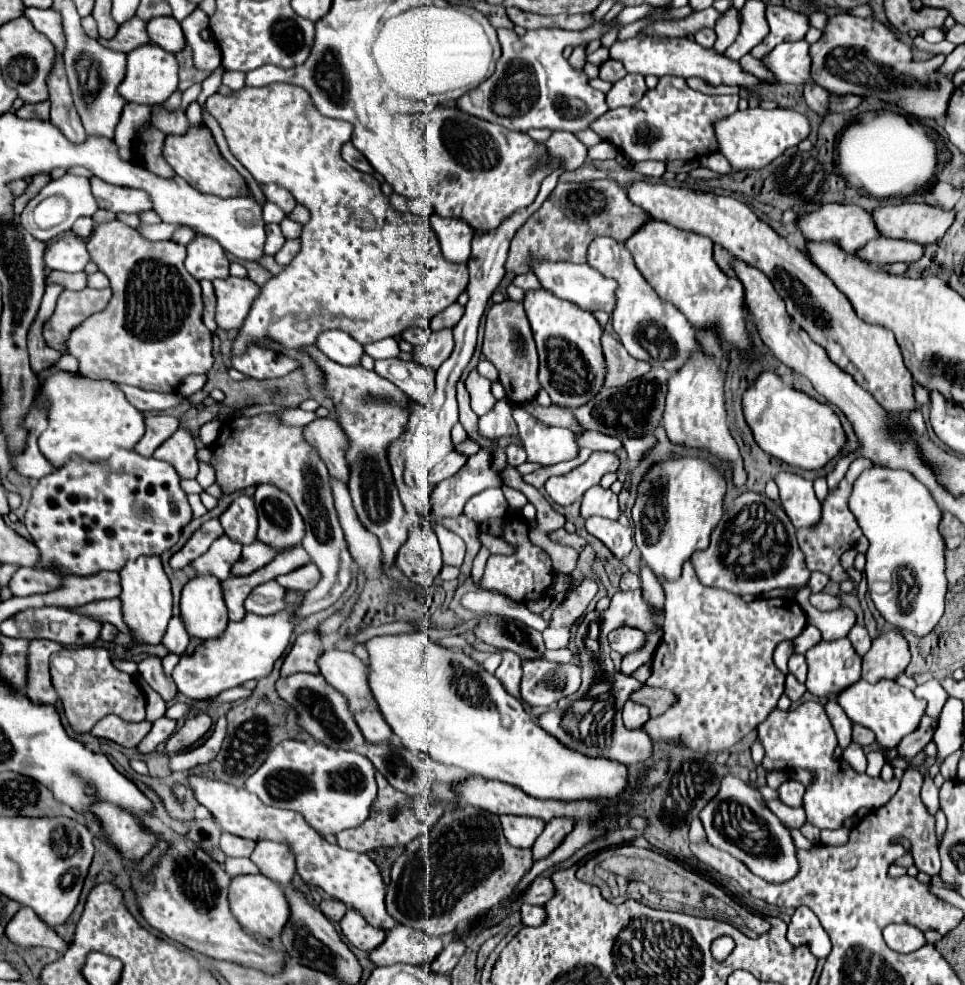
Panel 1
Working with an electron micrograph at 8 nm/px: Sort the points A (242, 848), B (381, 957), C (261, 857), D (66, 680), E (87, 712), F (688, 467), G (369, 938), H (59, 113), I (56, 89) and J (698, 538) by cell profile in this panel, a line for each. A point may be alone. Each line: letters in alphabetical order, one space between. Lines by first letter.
A
B
C
D E
F J
G
H I

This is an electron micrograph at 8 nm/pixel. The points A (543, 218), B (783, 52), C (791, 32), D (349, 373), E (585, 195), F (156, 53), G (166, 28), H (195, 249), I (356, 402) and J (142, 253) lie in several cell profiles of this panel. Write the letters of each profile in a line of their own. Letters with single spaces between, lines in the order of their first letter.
A E
B
C
D I
F
G
H
J

